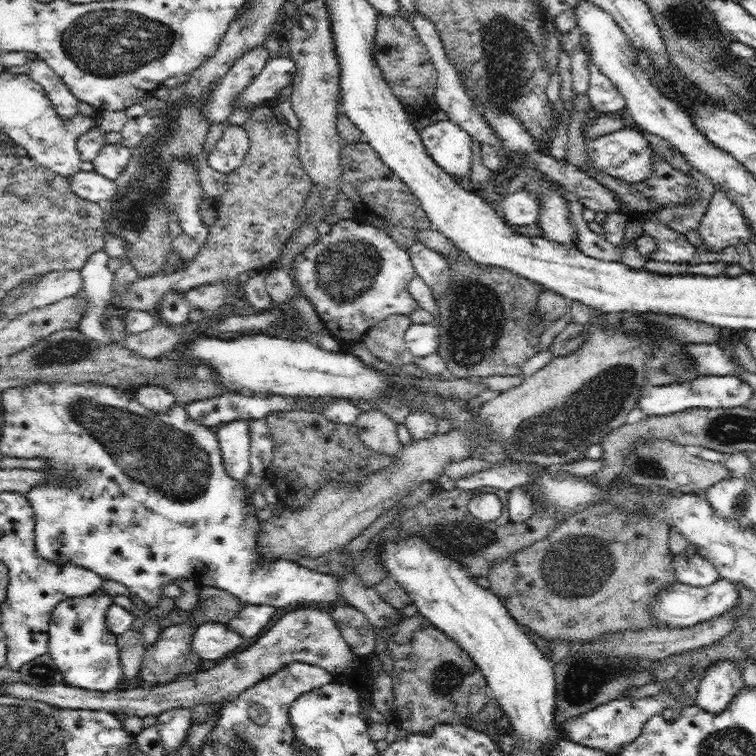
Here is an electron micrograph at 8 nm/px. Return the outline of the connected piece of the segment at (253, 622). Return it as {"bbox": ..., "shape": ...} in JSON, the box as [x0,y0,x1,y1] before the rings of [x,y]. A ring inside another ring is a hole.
{"bbox":[229,604,277,639],"shape":[[[246,604],[243,610],[229,623],[235,634],[247,639],[258,636],[276,614],[277,609],[269,605]]]}

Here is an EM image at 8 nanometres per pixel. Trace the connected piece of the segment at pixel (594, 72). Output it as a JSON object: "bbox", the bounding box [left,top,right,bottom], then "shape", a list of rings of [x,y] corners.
{"bbox":[586,63,628,116],"shape":[[[594,63],[589,64],[589,80],[586,95],[592,106],[593,114],[624,116],[628,113],[626,102],[612,81]]]}

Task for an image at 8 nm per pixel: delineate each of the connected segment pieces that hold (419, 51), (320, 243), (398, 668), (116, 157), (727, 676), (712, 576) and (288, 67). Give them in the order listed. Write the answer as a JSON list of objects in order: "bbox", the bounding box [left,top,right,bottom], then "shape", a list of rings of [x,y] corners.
[{"bbox":[372,14,439,118],"shape":[[[400,14],[386,18],[378,16],[376,20],[376,36],[372,46],[372,57],[376,59],[388,87],[398,101],[404,105],[412,118],[427,116],[431,118],[439,110],[436,103],[435,90],[437,72],[426,45],[413,27],[413,22],[400,17]]]},{"bbox":[290,218,420,344],"shape":[[[356,218],[340,219],[331,226],[329,232],[320,235],[311,248],[296,257],[290,276],[294,280],[294,287],[302,291],[316,307],[318,317],[335,339],[340,340],[342,344],[358,342],[374,323],[387,319],[390,315],[412,314],[420,307],[418,301],[409,293],[407,285],[416,275],[410,255],[390,235]]]},{"bbox":[388,613,491,734],"shape":[[[420,613],[414,617],[402,618],[400,626],[388,640],[388,652],[391,652],[394,660],[391,677],[395,698],[395,723],[408,734],[428,733],[440,724],[465,725],[471,719],[478,718],[480,710],[491,696],[487,680],[479,671],[478,665],[474,665],[472,657]]]},{"bbox":[94,144,132,181],"shape":[[[107,144],[96,156],[94,171],[108,180],[116,181],[127,168],[132,150],[122,144]]]},{"bbox":[694,660,745,715],"shape":[[[724,660],[706,668],[697,691],[694,703],[702,710],[718,715],[724,712],[733,696],[736,696],[745,684],[743,673],[734,662]]]},{"bbox":[672,553,719,586],"shape":[[[701,553],[686,557],[682,554],[672,554],[672,565],[676,569],[677,581],[692,586],[708,586],[719,580],[719,572],[710,560]]]},{"bbox":[234,57,297,109],"shape":[[[289,57],[269,58],[262,72],[236,97],[234,109],[241,106],[258,106],[276,99],[277,93],[291,84],[297,72],[294,61]]]}]

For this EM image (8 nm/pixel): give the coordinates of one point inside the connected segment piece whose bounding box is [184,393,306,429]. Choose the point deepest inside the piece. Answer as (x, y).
(212, 412)

